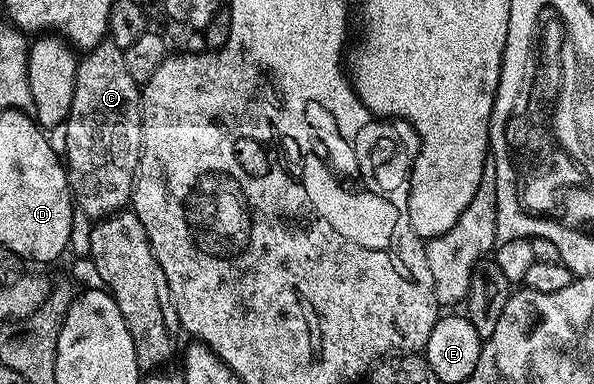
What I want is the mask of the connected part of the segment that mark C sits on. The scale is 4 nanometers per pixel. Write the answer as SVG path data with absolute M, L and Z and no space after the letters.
M104 41L90 48L84 55L87 56L78 60L72 109L66 120L69 137L66 138L68 149L65 166L74 206L82 214L84 211L91 221L98 221L106 219L108 215L114 215L116 211L124 210L130 204L131 192L135 190L135 173L139 170L139 154L143 144L141 87L133 81L133 77L129 77L123 48L117 44Z

